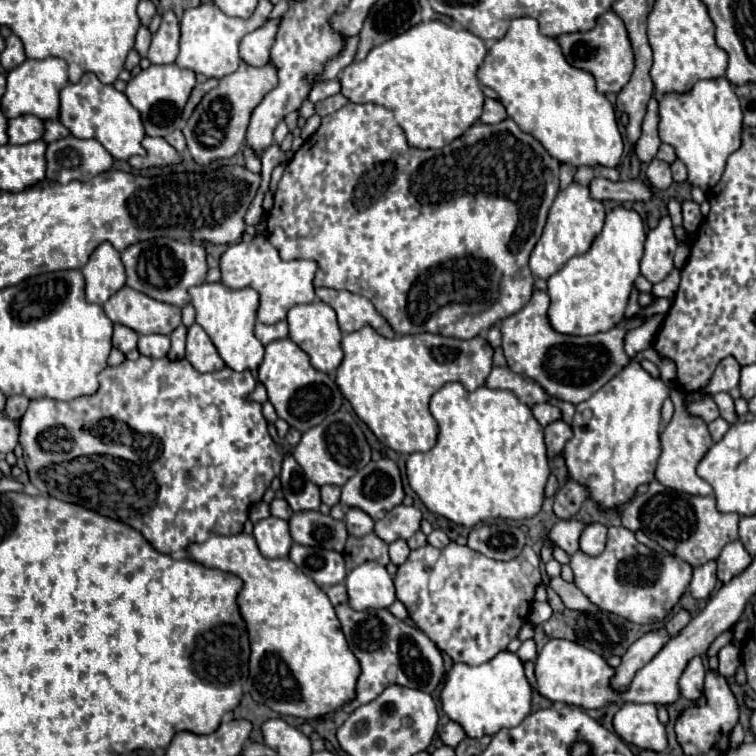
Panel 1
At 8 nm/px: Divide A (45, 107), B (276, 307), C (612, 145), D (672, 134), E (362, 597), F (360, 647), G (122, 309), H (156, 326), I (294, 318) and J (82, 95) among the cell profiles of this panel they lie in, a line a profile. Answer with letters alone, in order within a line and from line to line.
A
B
C
D
E
F
G H
I
J

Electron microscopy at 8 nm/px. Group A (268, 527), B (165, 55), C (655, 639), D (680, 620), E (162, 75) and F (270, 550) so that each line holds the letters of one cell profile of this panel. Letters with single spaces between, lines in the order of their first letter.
A F
B
C
D
E

